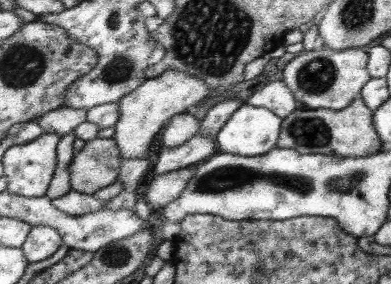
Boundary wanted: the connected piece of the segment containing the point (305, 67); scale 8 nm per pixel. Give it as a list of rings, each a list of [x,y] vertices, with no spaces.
[[[323,48],[321,51],[297,53],[283,69],[282,83],[287,86],[300,110],[329,108],[340,110],[353,100],[361,97],[361,89],[372,79],[366,69],[368,53],[360,48],[334,51]]]

